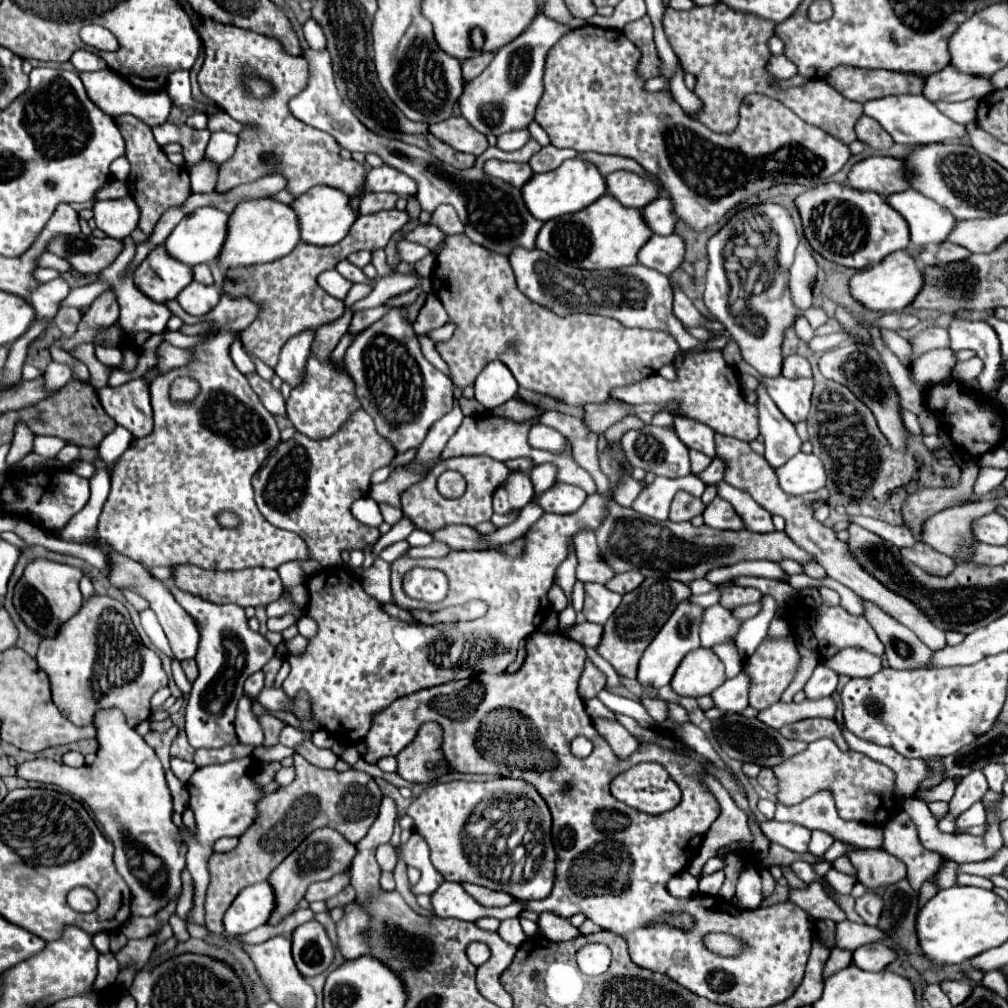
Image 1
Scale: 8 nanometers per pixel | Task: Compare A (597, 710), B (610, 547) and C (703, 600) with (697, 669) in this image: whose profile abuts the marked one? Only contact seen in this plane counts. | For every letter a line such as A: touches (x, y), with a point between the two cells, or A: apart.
A: apart
B: apart
C: apart

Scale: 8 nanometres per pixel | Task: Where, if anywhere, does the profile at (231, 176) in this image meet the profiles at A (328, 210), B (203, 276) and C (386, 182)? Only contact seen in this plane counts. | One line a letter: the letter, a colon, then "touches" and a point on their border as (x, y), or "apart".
A: touches (327, 186)
B: apart
C: touches (365, 178)

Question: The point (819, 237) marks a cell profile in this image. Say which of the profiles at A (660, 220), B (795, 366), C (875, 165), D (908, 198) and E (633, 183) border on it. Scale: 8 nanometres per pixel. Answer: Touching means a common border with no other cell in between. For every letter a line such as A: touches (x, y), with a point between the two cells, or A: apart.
A: apart
B: apart
C: touches (871, 191)
D: touches (902, 217)
E: apart

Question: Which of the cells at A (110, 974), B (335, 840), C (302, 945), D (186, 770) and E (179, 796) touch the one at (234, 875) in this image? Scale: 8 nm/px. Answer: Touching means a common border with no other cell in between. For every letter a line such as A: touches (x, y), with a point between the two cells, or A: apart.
A: apart
B: touches (306, 837)
C: apart
D: apart
E: apart

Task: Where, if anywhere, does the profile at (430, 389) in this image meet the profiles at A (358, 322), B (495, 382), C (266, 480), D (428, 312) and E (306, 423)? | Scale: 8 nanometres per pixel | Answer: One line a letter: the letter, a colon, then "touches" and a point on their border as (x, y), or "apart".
A: touches (368, 326)
B: apart
C: touches (378, 431)
D: touches (413, 329)
E: touches (354, 383)

